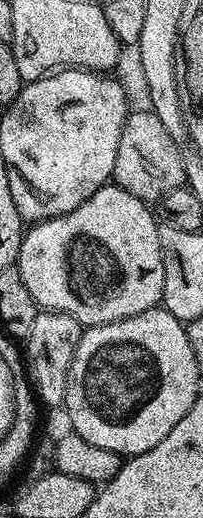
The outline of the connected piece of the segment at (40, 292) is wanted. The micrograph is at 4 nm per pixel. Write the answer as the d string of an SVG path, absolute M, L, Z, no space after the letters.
M107 183L95 191L84 203L80 203L80 207L76 207L59 217L39 221L33 227L27 228L22 239L22 246L18 252L16 268L19 275L24 279L24 285L28 287L28 293L32 295L32 299L43 310L72 315L72 319L76 319L83 327L128 319L132 315L140 315L144 311L155 308L161 302L162 292L164 291L164 259L162 258L160 235L158 234L159 222L154 221L150 209L151 206L145 201L136 199L136 195L124 191L118 185Z

